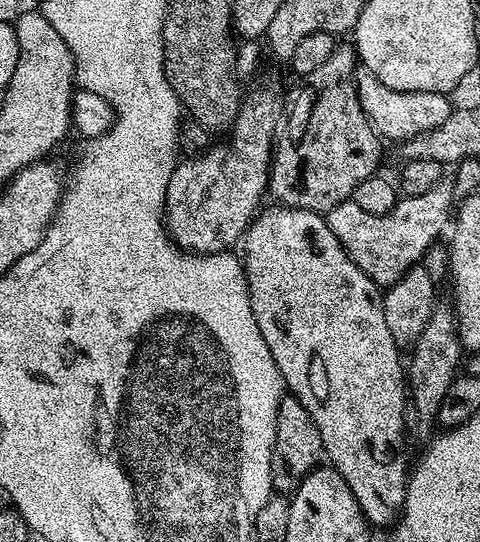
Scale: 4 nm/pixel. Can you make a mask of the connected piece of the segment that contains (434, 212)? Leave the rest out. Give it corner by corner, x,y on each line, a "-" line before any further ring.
440,187
431,189
426,191
424,197
419,198
418,205
424,209
397,207
386,215
366,215
366,211
358,207
358,203
349,199
330,210
326,214
326,220
330,231
334,231
338,243
342,243
346,255
354,259
356,266
374,284
387,287
398,283
398,279
417,268
425,251
441,240
440,232
443,231
444,224
446,229
450,221
450,213
444,209
451,210
454,205
453,194
443,193
442,190

